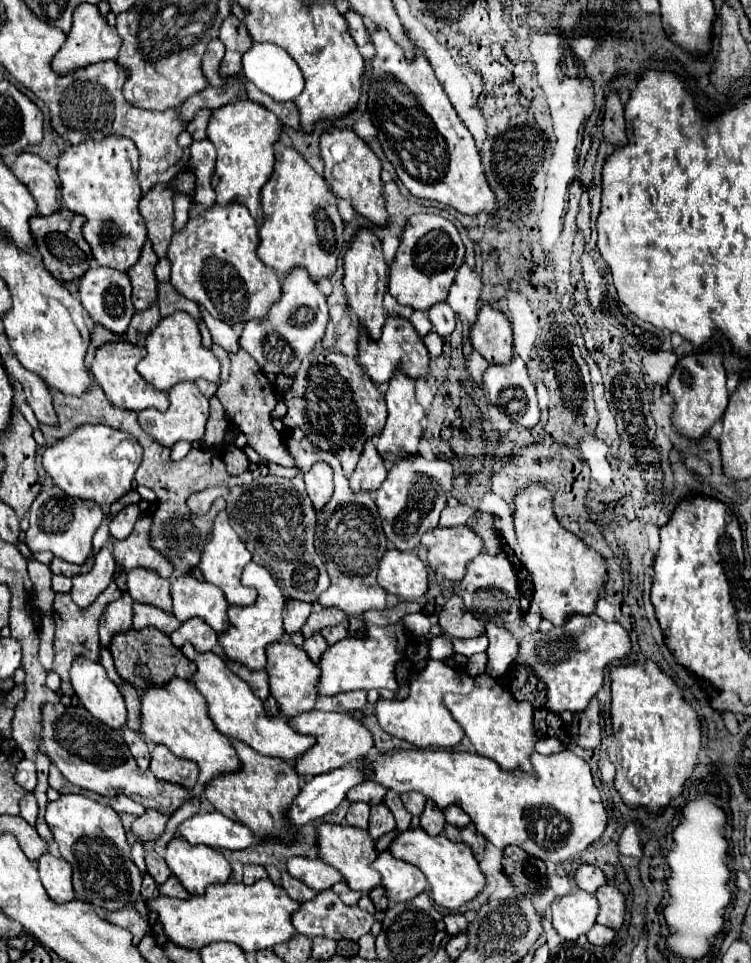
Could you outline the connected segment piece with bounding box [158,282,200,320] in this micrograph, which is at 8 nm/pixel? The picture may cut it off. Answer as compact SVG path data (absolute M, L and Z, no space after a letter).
M160 282L158 284L158 308L160 308L160 316L170 316L176 310L184 310L188 314L192 314L194 320L200 320L200 310L196 306L196 302L184 298L180 292L176 292L176 288L170 282Z

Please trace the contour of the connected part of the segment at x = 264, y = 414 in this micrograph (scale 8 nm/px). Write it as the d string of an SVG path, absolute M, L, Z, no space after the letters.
M238 350L236 354L230 354L230 378L226 382L220 384L216 396L222 402L226 416L232 424L236 424L236 428L248 438L248 446L254 448L266 462L274 462L286 468L294 468L294 460L290 456L290 452L286 450L280 434L274 430L272 426L272 418L270 412L276 406L276 394L272 384L268 382L268 378L264 376L262 368L252 360L252 356L246 350Z

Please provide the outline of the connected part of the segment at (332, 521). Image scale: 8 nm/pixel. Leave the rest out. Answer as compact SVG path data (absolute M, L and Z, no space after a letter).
M338 460L328 462L334 468L334 496L318 512L316 522L316 550L324 558L330 588L318 598L322 606L334 606L344 610L348 616L360 616L366 610L384 610L386 592L376 582L378 562L388 550L388 542L382 530L382 522L376 504L370 494L354 494L348 486L348 478L342 474Z

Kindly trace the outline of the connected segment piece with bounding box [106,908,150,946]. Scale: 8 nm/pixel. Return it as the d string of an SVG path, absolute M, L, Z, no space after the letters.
M126 908L126 910L118 910L118 912L108 912L108 914L106 914L106 920L112 922L112 924L116 924L116 926L122 926L122 928L130 930L132 936L134 936L136 946L140 944L142 936L150 930L150 922L148 922L144 916L140 916L136 908Z

